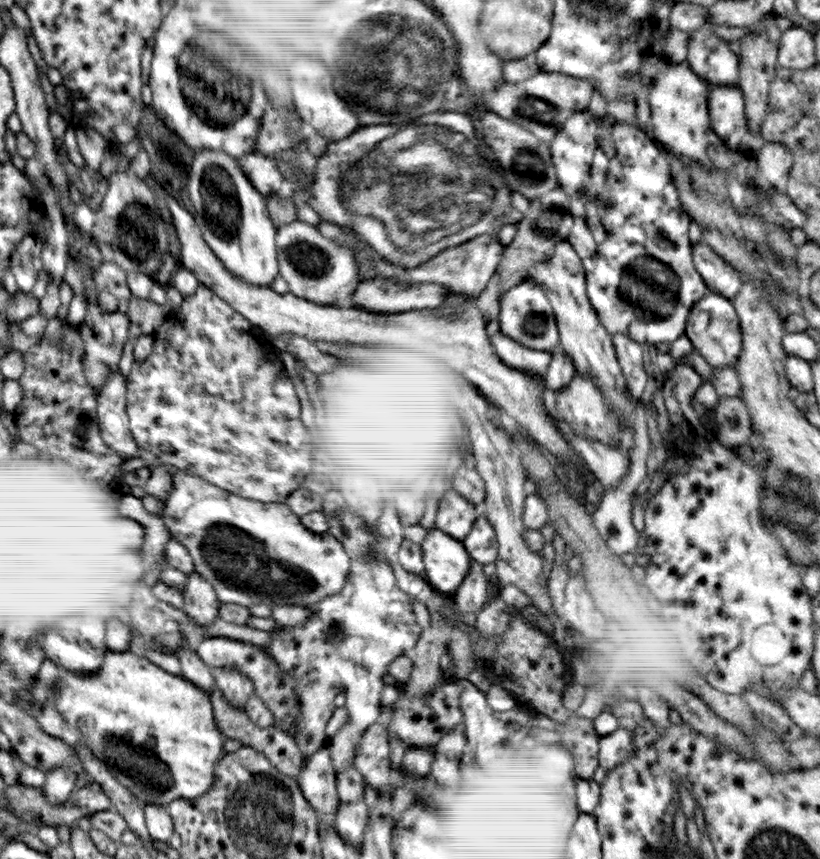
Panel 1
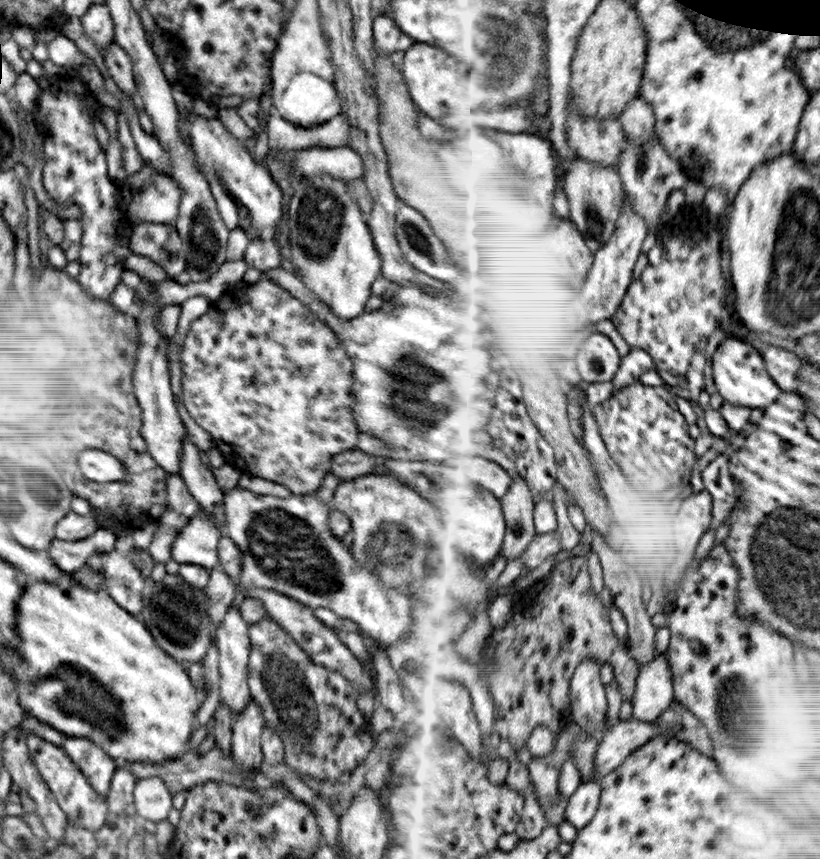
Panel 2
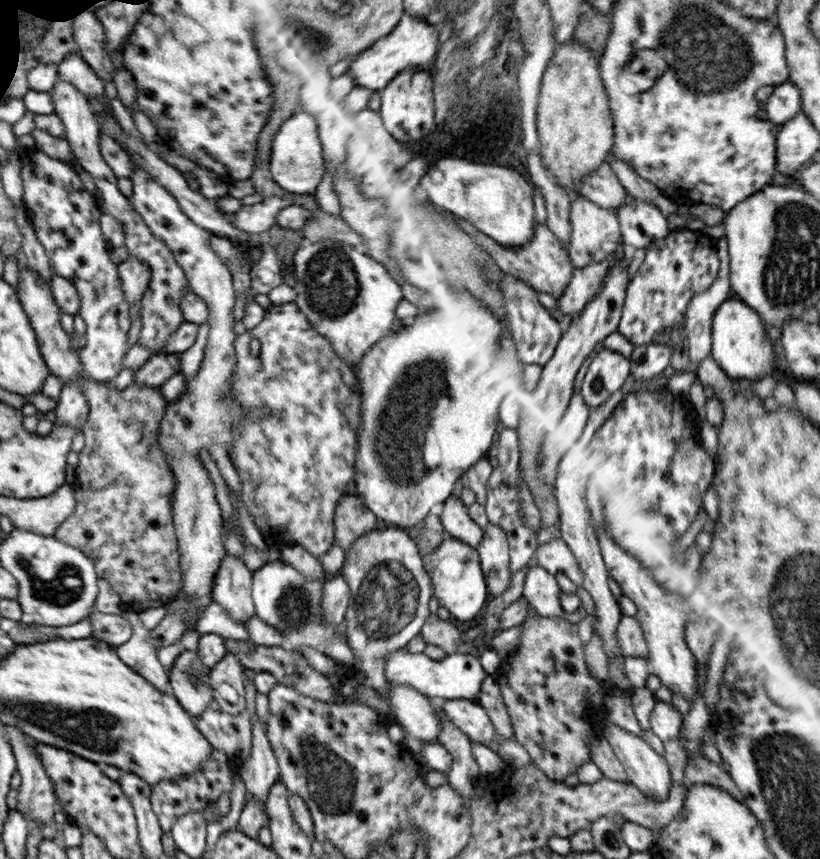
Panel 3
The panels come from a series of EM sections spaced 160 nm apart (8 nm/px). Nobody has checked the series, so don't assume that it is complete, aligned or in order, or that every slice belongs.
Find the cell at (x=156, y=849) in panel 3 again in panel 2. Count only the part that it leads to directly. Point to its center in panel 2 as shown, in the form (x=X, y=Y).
(x=96, y=766)

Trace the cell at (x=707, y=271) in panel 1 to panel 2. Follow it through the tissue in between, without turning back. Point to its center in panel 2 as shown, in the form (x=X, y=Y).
(x=783, y=365)

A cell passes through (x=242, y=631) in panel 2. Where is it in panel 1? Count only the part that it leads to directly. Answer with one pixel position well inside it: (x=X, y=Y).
(x=200, y=600)

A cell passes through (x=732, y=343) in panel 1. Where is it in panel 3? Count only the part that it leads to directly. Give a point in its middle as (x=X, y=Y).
(x=737, y=338)

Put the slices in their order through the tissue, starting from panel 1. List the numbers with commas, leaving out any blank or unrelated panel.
1, 2, 3

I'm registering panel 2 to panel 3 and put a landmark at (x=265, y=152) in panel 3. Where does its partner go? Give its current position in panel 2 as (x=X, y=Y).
(x=276, y=74)

